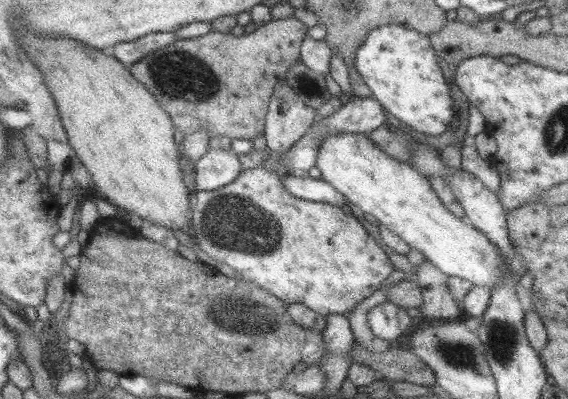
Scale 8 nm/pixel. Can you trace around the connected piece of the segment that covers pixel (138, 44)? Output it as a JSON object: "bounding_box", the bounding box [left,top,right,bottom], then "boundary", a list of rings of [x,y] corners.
{"bounding_box":[105,32,175,66],"boundary":[[[150,32],[142,34],[134,40],[118,42],[114,46],[110,46],[105,52],[119,60],[123,65],[128,66],[138,62],[143,55],[158,49],[158,47],[174,42],[175,39],[173,32]]]}

